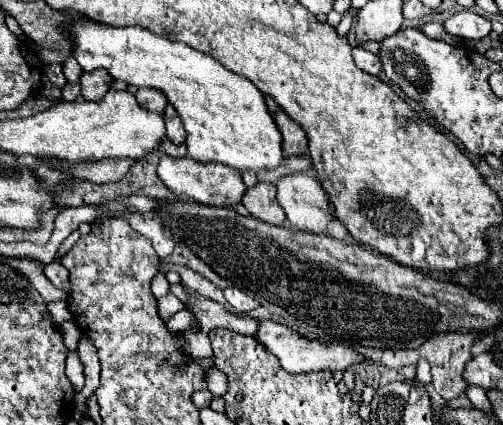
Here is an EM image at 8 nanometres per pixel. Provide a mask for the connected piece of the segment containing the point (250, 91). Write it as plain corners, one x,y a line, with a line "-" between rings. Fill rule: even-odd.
82,20
72,26
72,40
74,40
74,58
82,66
82,70
90,72
96,68
104,68
110,72
114,80
124,80
126,84
138,86
138,88
158,88
166,94
168,102
178,110
184,128
188,132
186,136
186,148
188,156
196,162
220,162
224,166
230,166
238,172
260,172
260,170
276,170
284,162
282,152
282,134
268,114
266,102
262,92
246,78
240,78
238,74
226,70
218,60
212,56
198,52
186,44
170,42
166,38
158,38
156,34
140,28
140,26
126,26
126,28
114,28
108,24

